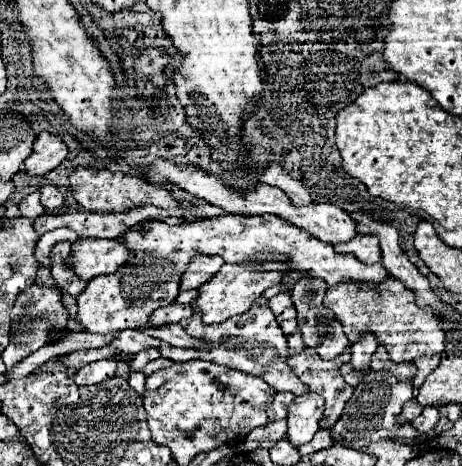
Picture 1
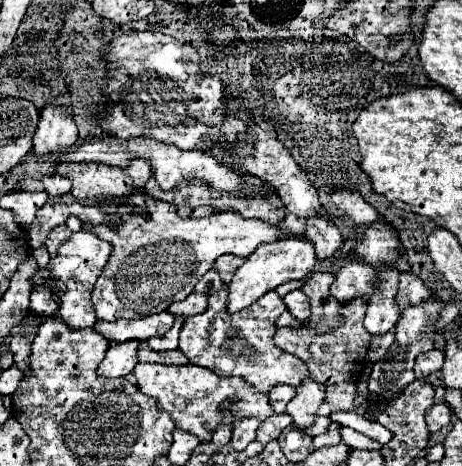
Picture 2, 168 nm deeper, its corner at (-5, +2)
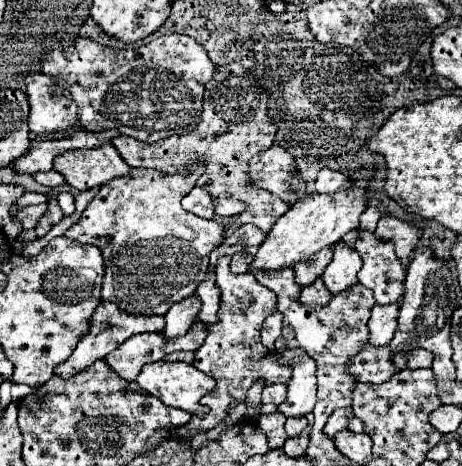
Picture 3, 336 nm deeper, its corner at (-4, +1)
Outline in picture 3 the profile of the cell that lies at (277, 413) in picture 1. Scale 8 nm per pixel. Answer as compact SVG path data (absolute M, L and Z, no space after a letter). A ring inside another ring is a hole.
M284 384L264 386L264 390L262 390L262 402L272 402L276 406L280 406L284 402L284 396L286 396L286 386Z

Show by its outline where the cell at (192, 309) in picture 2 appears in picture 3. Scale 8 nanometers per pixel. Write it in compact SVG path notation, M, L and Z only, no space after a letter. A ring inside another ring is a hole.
M208 270L208 276L204 282L200 282L200 286L196 288L196 298L200 298L202 308L198 318L202 322L216 322L216 312L218 312L218 302L220 302L220 290L214 284L214 270Z

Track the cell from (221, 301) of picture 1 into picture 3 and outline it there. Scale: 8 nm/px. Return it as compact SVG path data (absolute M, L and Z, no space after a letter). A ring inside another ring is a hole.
M372 168L362 170L358 176L352 176L350 188L342 188L334 194L308 194L302 200L298 200L294 206L288 208L284 216L276 220L272 230L266 234L266 240L260 244L254 262L250 264L252 270L284 270L294 268L296 262L306 260L314 256L318 250L322 250L328 244L336 244L342 240L344 234L358 228L358 218L366 210L366 182L372 178Z

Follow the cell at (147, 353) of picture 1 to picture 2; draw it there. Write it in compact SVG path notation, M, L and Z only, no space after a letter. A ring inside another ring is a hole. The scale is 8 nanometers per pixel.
M177 315L175 321L173 321L173 327L165 333L165 335L157 335L153 339L149 339L149 347L153 351L171 351L171 349L177 349L177 343L179 343L179 333L183 329L183 323L185 323L185 317L183 315Z

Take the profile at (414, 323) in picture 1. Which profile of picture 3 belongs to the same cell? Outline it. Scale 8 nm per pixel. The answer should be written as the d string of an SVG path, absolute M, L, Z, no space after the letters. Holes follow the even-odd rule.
M338 242L334 246L334 258L326 266L322 280L332 294L338 294L338 292L344 292L358 282L356 274L358 274L360 268L362 268L360 254L354 248Z

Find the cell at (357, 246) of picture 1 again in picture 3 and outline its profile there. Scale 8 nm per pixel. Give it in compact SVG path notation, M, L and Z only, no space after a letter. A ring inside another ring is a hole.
M382 216L378 220L376 236L384 242L392 242L396 246L396 256L402 260L404 266L408 266L408 256L416 248L416 242L420 238L420 230L404 220L398 220L394 216Z

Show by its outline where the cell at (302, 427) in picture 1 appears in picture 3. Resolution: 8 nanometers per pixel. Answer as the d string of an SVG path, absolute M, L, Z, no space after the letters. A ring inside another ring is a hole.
M304 350L278 352L280 364L294 368L288 382L288 398L278 406L284 416L302 418L312 412L316 404L316 364Z

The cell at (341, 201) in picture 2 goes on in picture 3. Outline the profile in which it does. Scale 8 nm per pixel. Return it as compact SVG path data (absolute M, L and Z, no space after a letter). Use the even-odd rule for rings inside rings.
M324 168L324 170L320 170L320 174L316 178L316 192L330 194L330 192L338 192L340 188L344 188L348 184L350 182L348 182L348 178L344 174L334 172L330 168Z

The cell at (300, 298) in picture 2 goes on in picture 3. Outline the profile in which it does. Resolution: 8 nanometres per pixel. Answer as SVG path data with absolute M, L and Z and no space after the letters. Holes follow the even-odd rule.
M316 280L316 284L312 284L312 286L308 286L308 288L302 288L298 302L300 302L300 304L308 304L308 306L310 306L310 304L324 306L324 304L330 302L330 298L332 298L332 294L330 294L328 288L324 286L324 282L322 282L322 280Z

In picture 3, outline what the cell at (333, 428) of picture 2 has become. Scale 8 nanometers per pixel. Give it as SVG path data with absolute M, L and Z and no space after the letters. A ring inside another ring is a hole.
M340 408L340 410L336 410L330 418L328 418L328 422L326 422L326 426L324 426L324 434L330 438L330 440L334 440L336 438L336 432L342 432L344 428L346 428L346 420L352 416L352 408Z

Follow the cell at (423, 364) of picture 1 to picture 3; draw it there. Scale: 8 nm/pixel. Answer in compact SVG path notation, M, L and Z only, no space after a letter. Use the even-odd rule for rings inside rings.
M416 348L416 350L412 350L412 354L410 354L410 360L408 360L408 368L430 368L432 366L432 360L434 360L434 356L432 356L432 352L428 352L428 350L422 350L422 348Z

